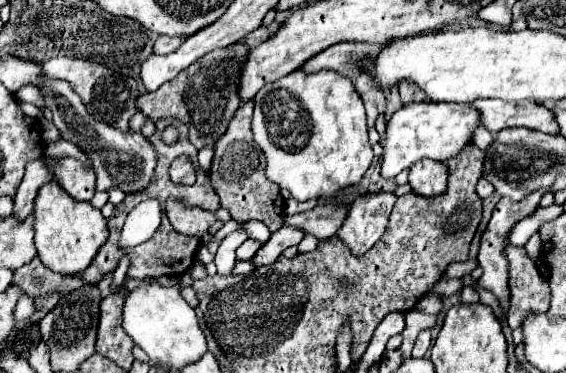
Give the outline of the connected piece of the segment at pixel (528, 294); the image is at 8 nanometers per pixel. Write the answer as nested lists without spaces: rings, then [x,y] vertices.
[[[506,246],[506,258],[508,258],[508,274],[510,274],[510,280],[508,280],[508,286],[510,286],[510,308],[508,308],[508,324],[512,330],[516,330],[522,322],[522,314],[526,314],[526,310],[534,310],[534,312],[542,312],[542,310],[536,310],[538,306],[546,304],[546,310],[550,308],[550,286],[548,281],[543,280],[536,264],[528,258],[526,250],[524,248],[516,248],[516,246]]]

